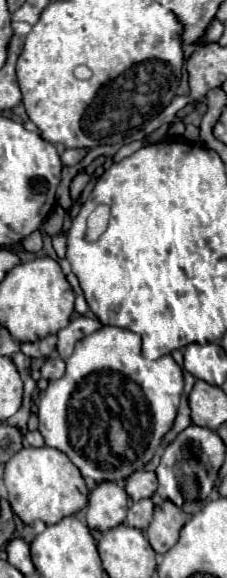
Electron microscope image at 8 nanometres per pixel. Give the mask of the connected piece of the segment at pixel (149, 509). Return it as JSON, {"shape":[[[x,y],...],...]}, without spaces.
{"shape":[[[141,499],[141,501],[131,503],[125,523],[131,525],[131,527],[135,527],[135,529],[145,531],[147,525],[149,525],[149,521],[151,521],[151,517],[153,517],[153,507],[155,505],[153,505],[151,499]]]}

